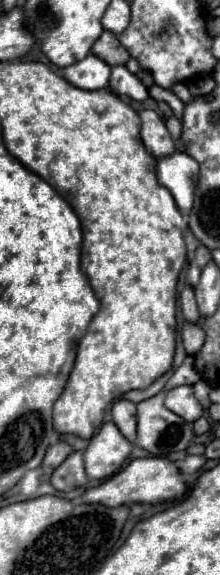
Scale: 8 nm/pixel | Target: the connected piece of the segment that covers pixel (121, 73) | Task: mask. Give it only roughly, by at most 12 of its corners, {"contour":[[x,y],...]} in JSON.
{"contour":[[124,64],[112,68],[116,94],[146,100],[148,88]]}

